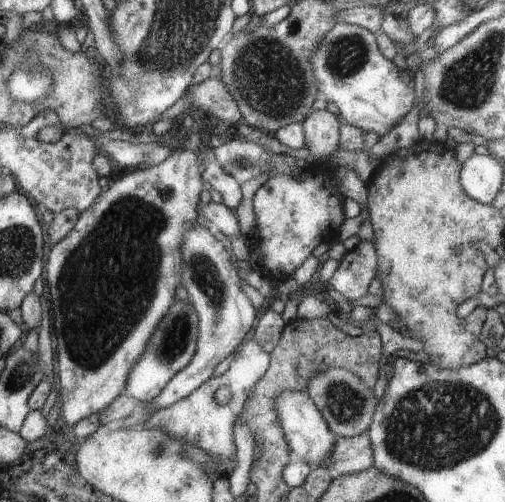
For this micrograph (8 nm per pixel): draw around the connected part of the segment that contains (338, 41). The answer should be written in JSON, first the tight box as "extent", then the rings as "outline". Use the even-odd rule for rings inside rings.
{"extent":[312,22,416,138],"outline":[[[343,22],[335,25],[314,53],[312,67],[318,82],[319,97],[327,102],[335,102],[347,125],[356,126],[365,132],[373,132],[380,138],[415,107],[416,90],[413,90],[413,76],[409,72],[403,76],[403,72],[393,64],[393,61],[379,50],[377,35],[359,25]]]}

